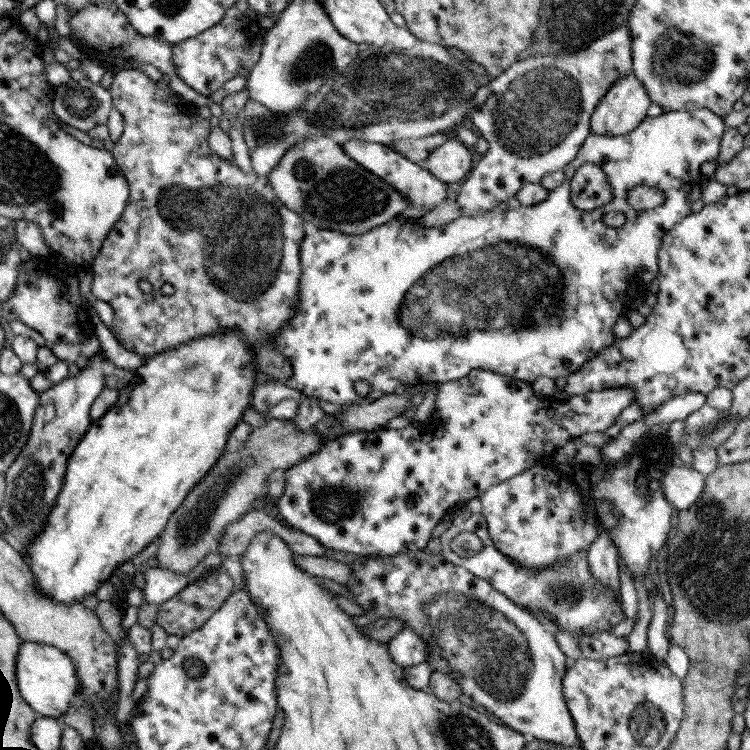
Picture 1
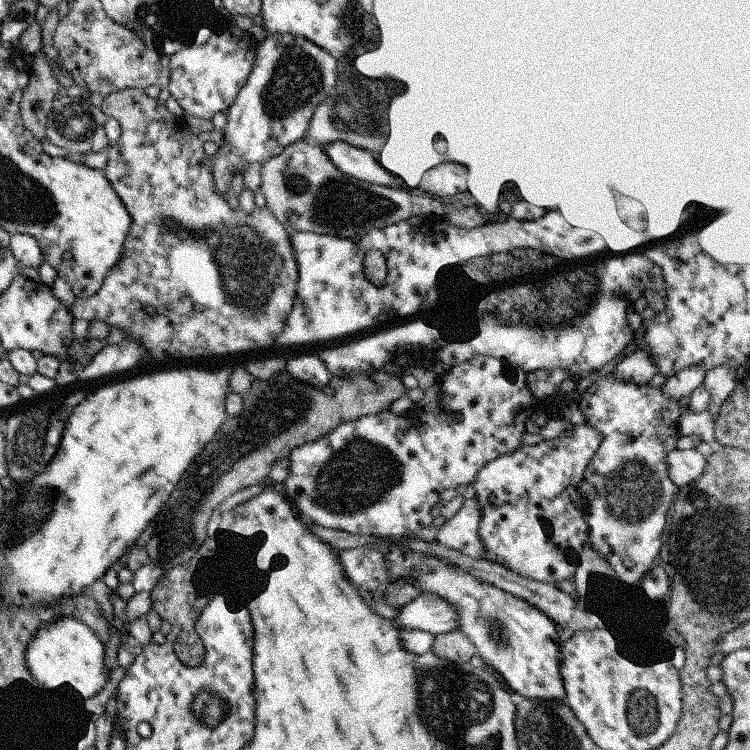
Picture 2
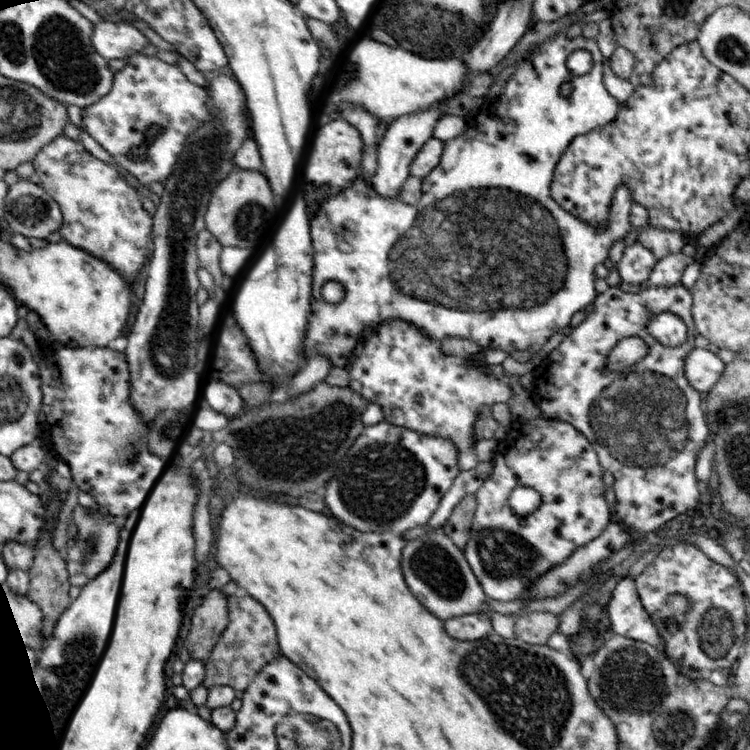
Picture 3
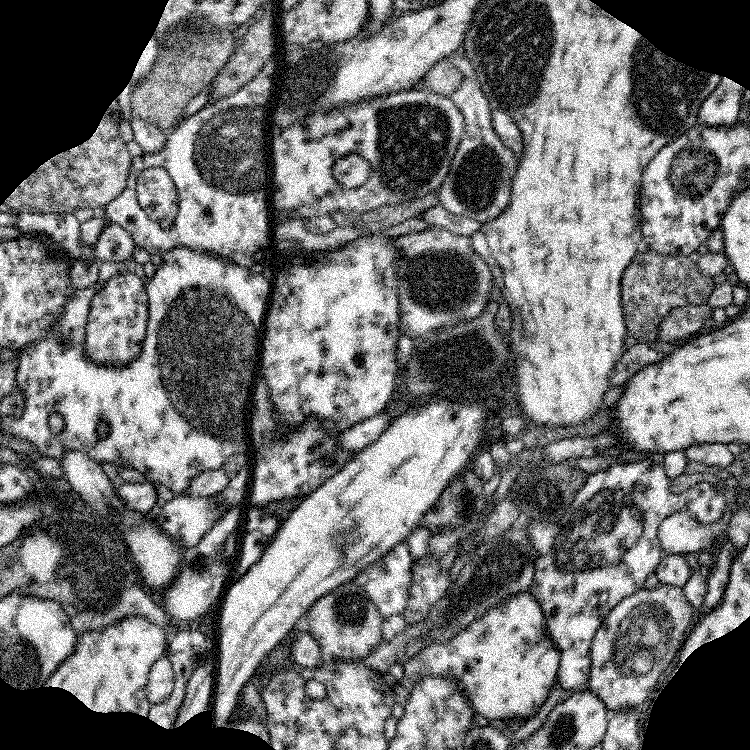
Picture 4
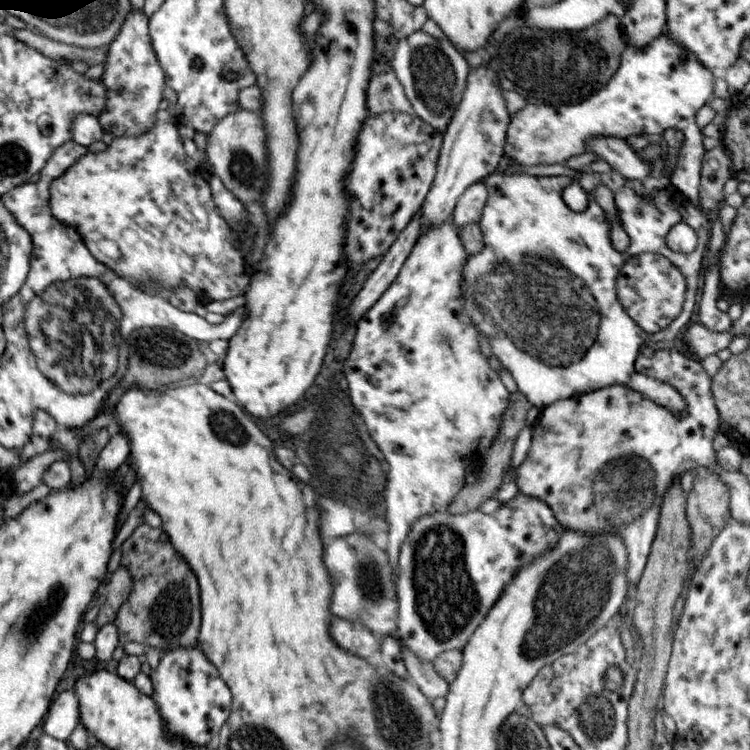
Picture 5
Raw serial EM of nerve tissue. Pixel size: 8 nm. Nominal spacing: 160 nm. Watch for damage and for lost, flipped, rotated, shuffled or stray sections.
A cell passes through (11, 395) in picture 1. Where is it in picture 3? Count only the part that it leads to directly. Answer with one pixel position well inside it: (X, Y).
(10, 513)

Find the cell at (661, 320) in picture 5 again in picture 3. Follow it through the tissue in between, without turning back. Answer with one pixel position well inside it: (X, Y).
(681, 145)

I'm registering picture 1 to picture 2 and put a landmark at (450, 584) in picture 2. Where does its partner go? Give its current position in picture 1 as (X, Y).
(449, 607)

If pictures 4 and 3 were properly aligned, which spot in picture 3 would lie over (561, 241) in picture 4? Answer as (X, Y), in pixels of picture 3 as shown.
(333, 599)

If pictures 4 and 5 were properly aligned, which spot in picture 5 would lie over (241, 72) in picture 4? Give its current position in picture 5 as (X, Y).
(664, 566)

